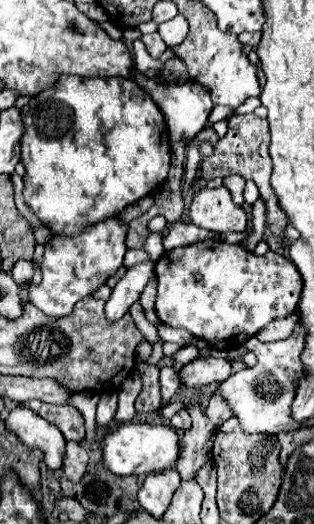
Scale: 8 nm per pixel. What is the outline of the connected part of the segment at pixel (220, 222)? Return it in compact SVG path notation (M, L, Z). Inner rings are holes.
M226 187L200 189L188 209L188 219L196 227L208 229L212 233L232 233L246 231L246 213L236 207L230 191Z

